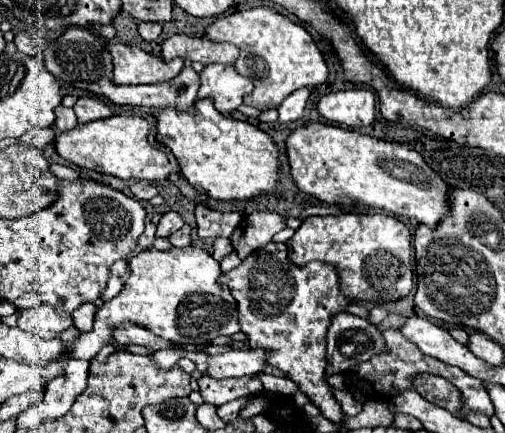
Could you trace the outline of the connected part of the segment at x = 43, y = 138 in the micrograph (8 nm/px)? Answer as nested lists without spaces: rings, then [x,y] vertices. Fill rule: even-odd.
[[[47,127],[47,129],[33,129],[33,131],[27,131],[21,141],[23,143],[31,143],[35,145],[37,149],[43,149],[47,143],[51,143],[55,139],[55,131],[53,127]]]

